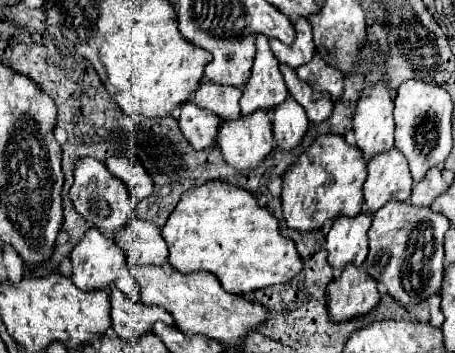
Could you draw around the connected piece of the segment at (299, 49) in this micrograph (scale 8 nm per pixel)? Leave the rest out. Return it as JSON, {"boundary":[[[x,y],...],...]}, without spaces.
{"boundary":[[[296,18],[294,30],[296,30],[296,40],[294,40],[292,46],[282,44],[280,40],[270,40],[270,48],[272,48],[274,56],[278,58],[278,62],[290,66],[292,70],[310,62],[312,56],[316,54],[316,48],[314,48],[314,42],[312,42],[312,28],[310,28],[308,20]]]}

